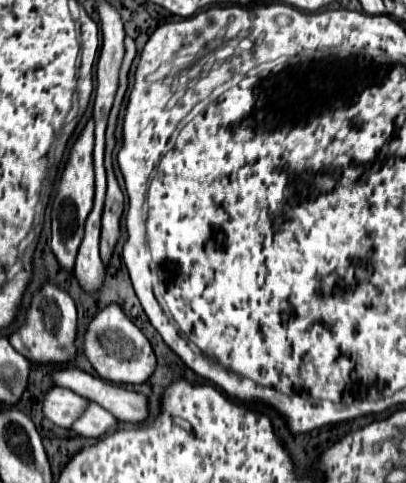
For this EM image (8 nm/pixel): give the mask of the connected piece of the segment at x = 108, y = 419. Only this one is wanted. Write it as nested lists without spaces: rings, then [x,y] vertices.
[[[90,402],[86,412],[74,422],[72,430],[76,430],[80,436],[86,436],[86,438],[100,438],[116,426],[118,426],[118,420],[108,410],[104,410],[96,402]]]

